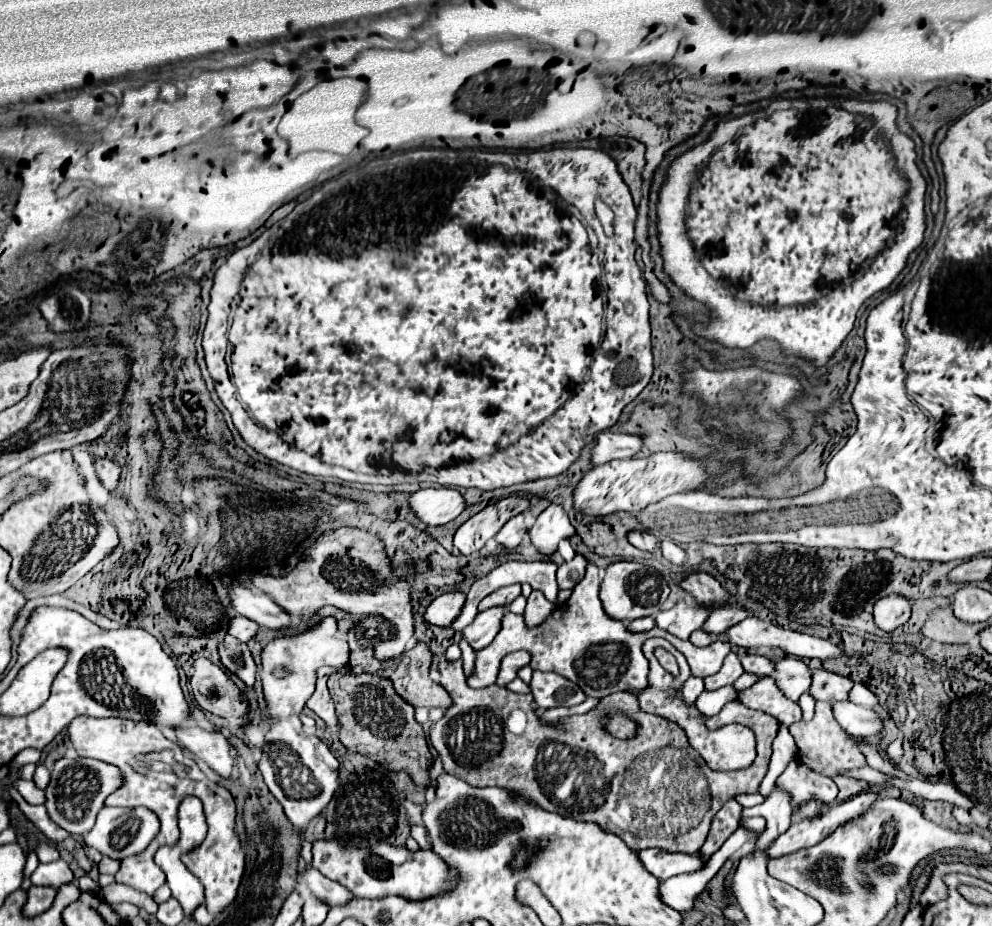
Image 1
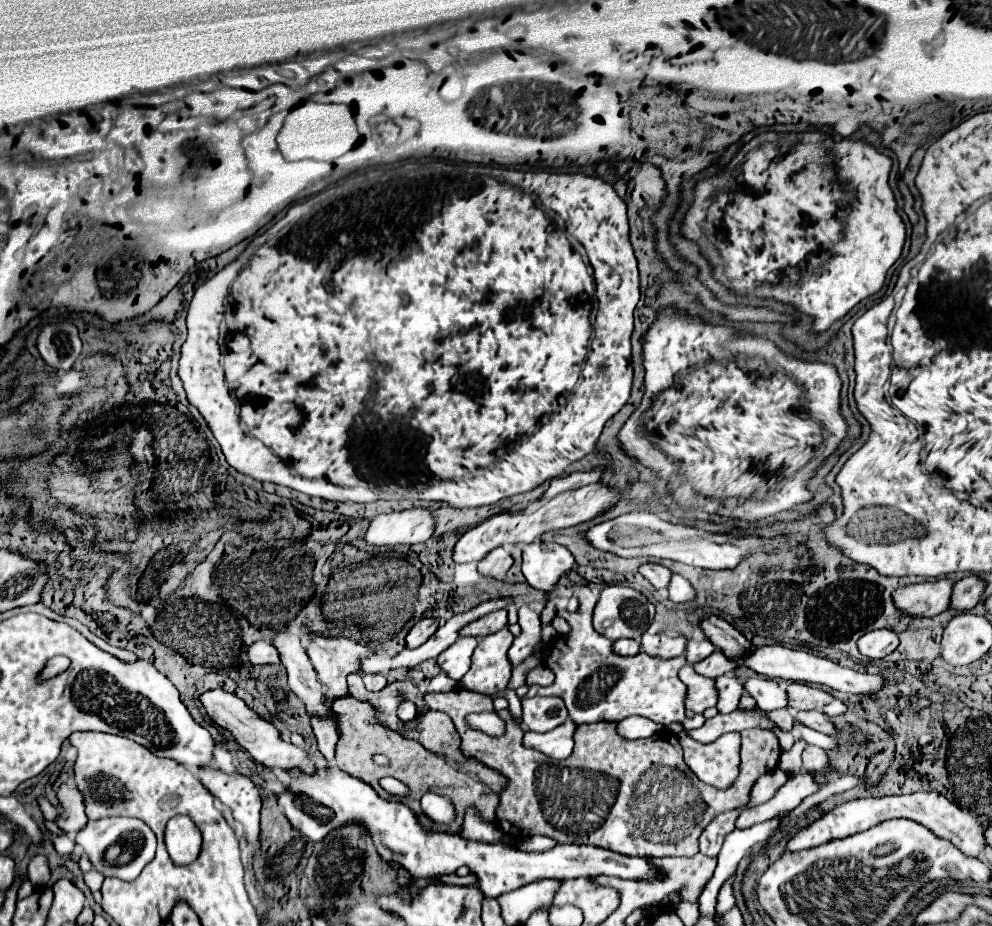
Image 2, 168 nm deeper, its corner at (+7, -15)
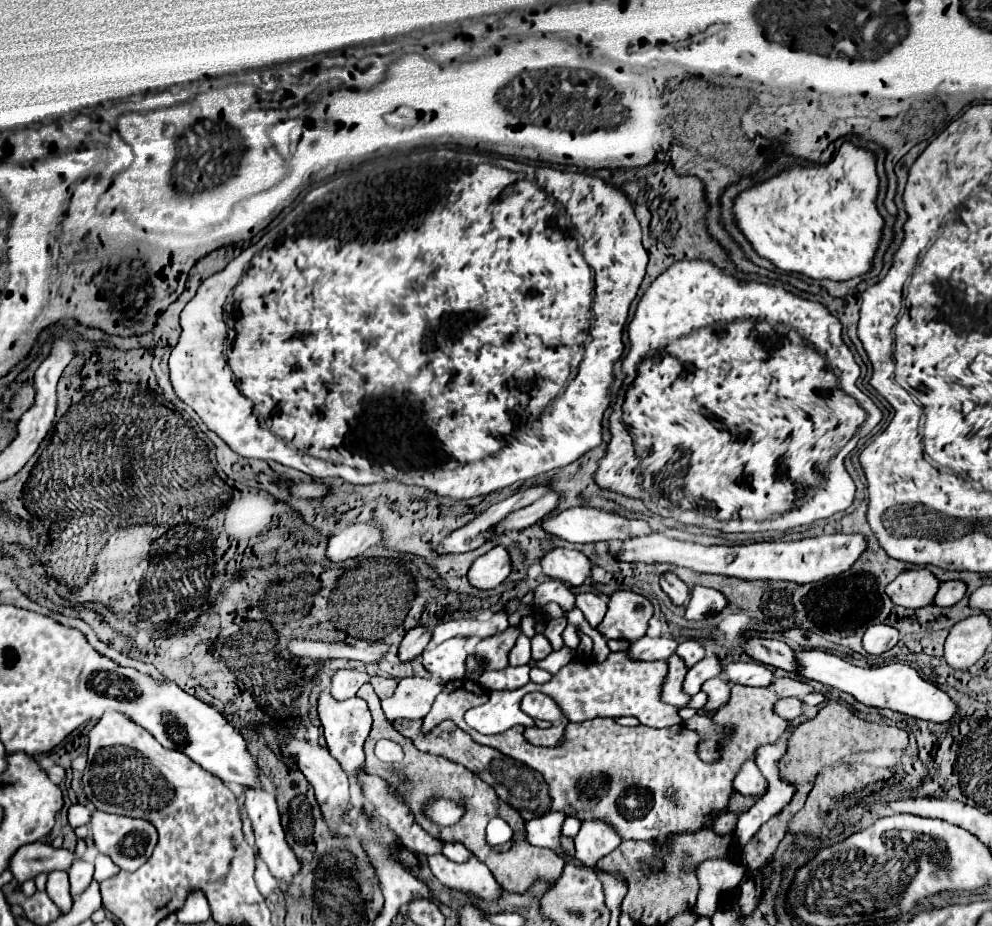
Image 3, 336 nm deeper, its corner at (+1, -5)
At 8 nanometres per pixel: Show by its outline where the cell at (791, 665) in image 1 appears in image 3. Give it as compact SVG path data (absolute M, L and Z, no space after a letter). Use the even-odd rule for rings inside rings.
M735 662L723 666L723 678L731 684L745 684L745 686L769 686L775 674L759 664L759 662Z

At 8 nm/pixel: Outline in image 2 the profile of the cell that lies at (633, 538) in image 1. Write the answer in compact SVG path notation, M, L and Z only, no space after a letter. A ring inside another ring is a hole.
M645 562L639 566L639 572L655 586L655 588L667 588L669 584L669 578L671 578L671 570L661 566L661 564L651 564L651 562Z

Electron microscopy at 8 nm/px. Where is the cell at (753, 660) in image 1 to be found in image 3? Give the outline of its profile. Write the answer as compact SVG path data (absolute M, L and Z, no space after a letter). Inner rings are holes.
M711 678L709 682L705 682L701 686L701 690L707 694L707 704L703 706L705 712L713 712L721 706L727 704L729 700L729 692L731 692L731 684L723 678Z

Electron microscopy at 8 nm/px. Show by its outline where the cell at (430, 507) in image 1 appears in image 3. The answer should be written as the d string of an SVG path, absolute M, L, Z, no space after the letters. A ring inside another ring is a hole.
M353 524L339 534L329 538L325 556L341 564L345 560L357 560L369 546L375 546L381 540L381 530L371 524Z

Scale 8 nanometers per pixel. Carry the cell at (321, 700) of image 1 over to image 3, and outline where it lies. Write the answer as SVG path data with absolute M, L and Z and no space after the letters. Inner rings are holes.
M358 774L356 777L350 777L349 783L351 803L353 804L355 811L359 810L363 801L367 802L375 808L375 812L379 814L379 818L381 818L387 826L391 826L391 828L395 830L395 834L399 834L401 842L405 842L407 848L419 850L421 854L427 854L427 856L429 856L429 854L441 854L443 842L441 842L441 840L435 840L433 836L429 836L429 834L415 822L413 812L409 810L407 802L405 802L397 792L391 792L389 784L387 784L383 778L367 774Z

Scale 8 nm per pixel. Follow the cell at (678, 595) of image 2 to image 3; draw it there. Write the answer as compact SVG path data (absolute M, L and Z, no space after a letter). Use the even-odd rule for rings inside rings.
M697 586L691 590L691 602L687 604L685 618L703 620L705 616L709 616L713 612L721 612L725 606L727 606L727 598L721 592L717 592L713 588Z

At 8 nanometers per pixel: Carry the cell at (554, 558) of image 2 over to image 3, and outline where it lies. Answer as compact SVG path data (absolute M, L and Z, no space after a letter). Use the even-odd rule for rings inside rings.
M555 548L545 554L541 568L545 576L561 580L569 586L581 586L591 574L591 562L579 550L571 548Z

